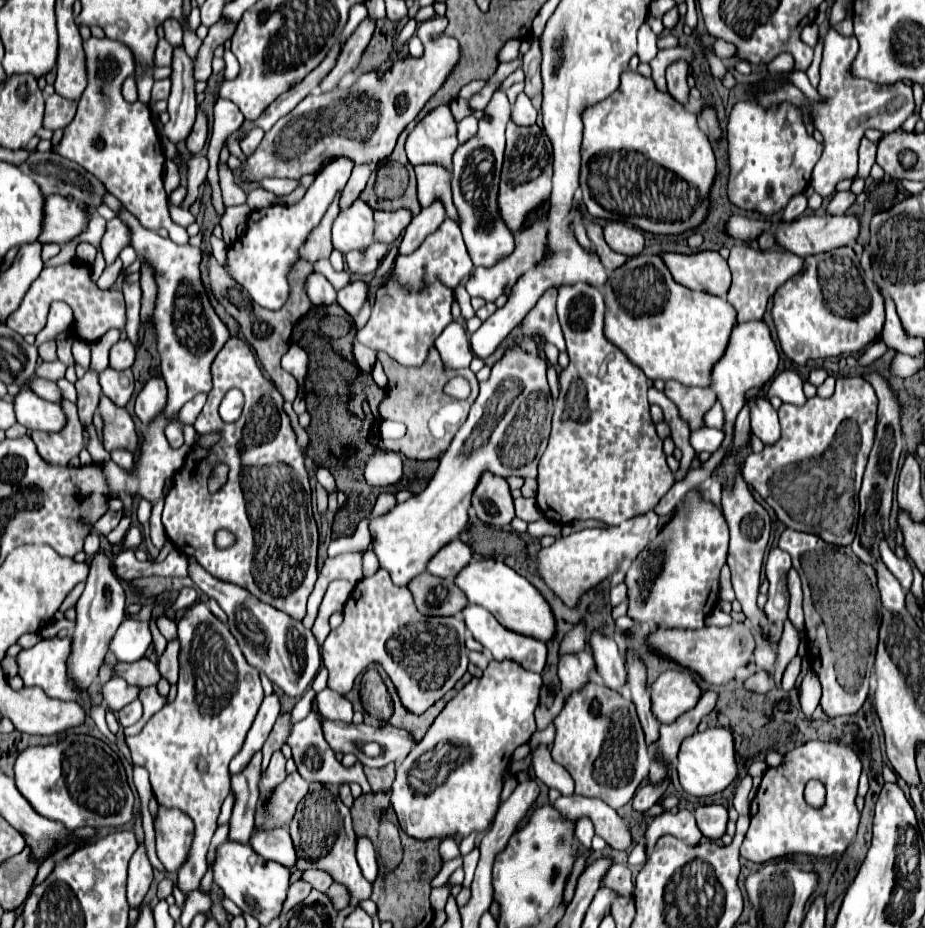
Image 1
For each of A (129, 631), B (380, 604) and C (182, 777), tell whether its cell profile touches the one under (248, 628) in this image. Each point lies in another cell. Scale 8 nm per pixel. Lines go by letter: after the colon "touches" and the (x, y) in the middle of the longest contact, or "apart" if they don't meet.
A: apart
B: touches (320, 656)
C: touches (241, 650)

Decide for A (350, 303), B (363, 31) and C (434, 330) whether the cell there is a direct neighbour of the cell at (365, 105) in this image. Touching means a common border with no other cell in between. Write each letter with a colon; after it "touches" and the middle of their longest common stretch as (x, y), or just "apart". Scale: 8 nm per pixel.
A: apart
B: touches (329, 91)
C: apart

